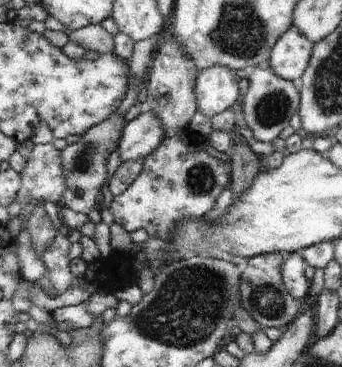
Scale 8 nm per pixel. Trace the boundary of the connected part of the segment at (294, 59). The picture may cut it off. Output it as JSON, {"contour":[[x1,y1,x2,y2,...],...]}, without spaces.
{"contour":[[290,27,271,47,267,66,281,79,293,81,302,77,307,67,313,43,295,27]]}

